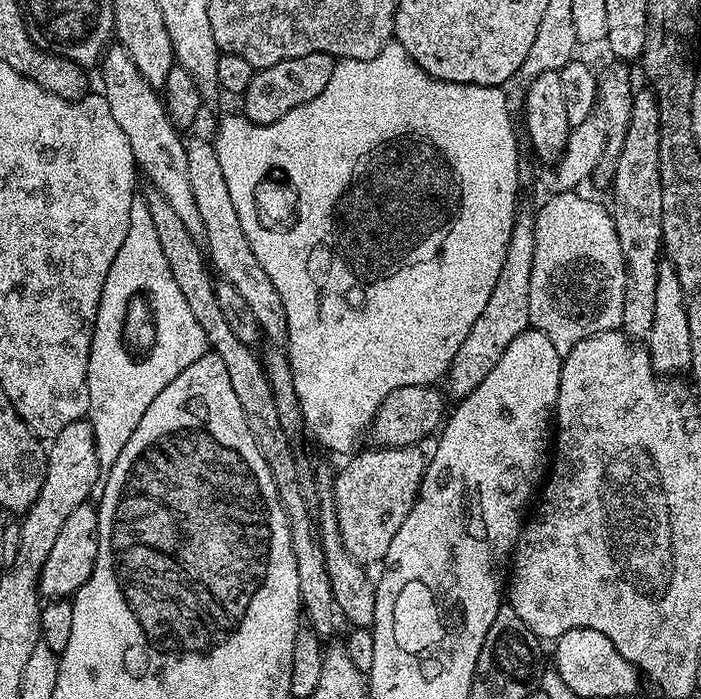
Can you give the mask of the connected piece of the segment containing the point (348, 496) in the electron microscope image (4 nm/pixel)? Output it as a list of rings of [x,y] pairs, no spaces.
[[[372,446],[369,452],[357,451],[351,457],[353,460],[340,473],[335,473],[332,481],[332,502],[336,505],[342,546],[346,546],[346,550],[359,564],[372,566],[375,560],[376,563],[383,561],[386,550],[390,550],[394,534],[398,534],[398,526],[406,522],[406,514],[410,514],[424,477],[426,456],[420,451],[416,446]]]

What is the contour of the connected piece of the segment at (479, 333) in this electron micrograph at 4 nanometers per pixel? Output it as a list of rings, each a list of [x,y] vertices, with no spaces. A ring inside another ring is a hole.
[[[521,211],[512,227],[510,246],[506,246],[506,258],[502,262],[502,274],[498,274],[498,282],[490,293],[490,302],[486,302],[486,310],[478,314],[478,322],[470,326],[470,334],[466,334],[466,342],[458,346],[458,354],[454,354],[452,364],[448,367],[446,392],[449,397],[463,398],[468,396],[490,370],[506,354],[506,346],[514,342],[523,332],[529,331],[530,314],[530,278],[534,265],[535,218],[531,211]]]

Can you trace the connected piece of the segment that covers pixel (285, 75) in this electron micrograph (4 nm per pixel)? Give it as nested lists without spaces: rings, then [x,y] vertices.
[[[306,54],[302,58],[290,58],[269,68],[253,71],[250,86],[246,86],[242,97],[242,115],[255,124],[278,122],[278,118],[310,102],[310,98],[318,98],[326,82],[330,82],[330,74],[334,74],[337,63],[337,57],[330,54]]]

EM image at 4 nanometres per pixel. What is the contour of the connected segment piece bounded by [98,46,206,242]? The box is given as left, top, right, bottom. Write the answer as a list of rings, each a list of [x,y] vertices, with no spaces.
[[[119,46],[109,47],[99,65],[102,95],[106,102],[110,102],[110,114],[118,121],[118,127],[130,142],[130,150],[136,159],[136,167],[148,178],[148,184],[157,188],[170,202],[170,207],[178,214],[180,221],[185,224],[190,238],[204,242],[206,226],[194,202],[193,189],[190,187],[190,162],[186,158],[186,144],[182,139],[172,119],[168,116],[168,109],[164,107],[163,99],[138,74],[138,66],[130,60],[130,54]]]

